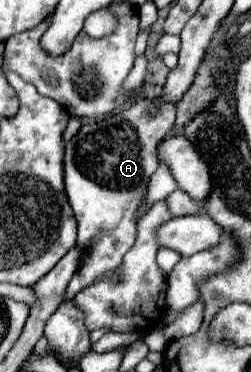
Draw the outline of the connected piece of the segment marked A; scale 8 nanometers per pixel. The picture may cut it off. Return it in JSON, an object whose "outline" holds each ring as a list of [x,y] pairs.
{"outline":[[[137,99],[133,107],[109,115],[111,119],[101,119],[103,123],[87,123],[79,129],[79,133],[67,141],[65,145],[65,159],[63,159],[63,171],[65,171],[65,193],[69,197],[69,203],[73,207],[75,219],[77,219],[77,245],[85,247],[85,255],[81,261],[81,267],[77,275],[71,279],[71,283],[65,289],[63,301],[73,299],[81,289],[93,285],[95,281],[107,279],[111,283],[119,281],[119,265],[125,257],[125,253],[133,247],[135,241],[135,223],[137,223],[137,209],[141,205],[141,199],[147,191],[149,177],[157,171],[157,145],[159,141],[171,131],[175,121],[175,107],[167,105],[157,115],[149,117],[147,107],[151,101]]]}

